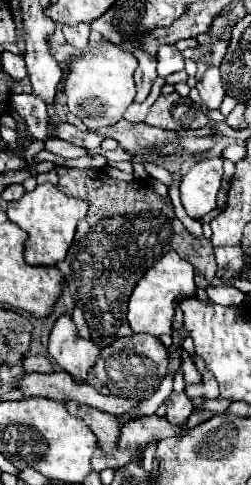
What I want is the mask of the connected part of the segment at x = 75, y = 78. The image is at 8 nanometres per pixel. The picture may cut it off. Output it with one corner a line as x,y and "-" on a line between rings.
93,32
89,38
89,52
79,52
65,60
67,72
63,82
63,92
67,96
69,112
83,120
83,124
91,130
111,126
123,118
123,112
135,98
135,82
133,72
137,68
137,58
133,54
117,48
107,42
101,34

